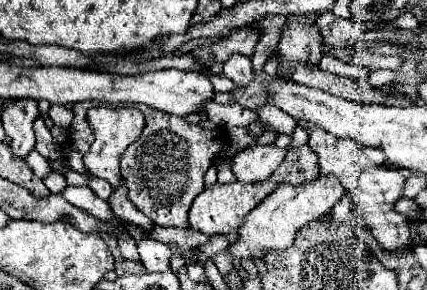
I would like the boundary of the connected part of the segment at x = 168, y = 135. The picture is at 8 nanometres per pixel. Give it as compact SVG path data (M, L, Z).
M131 103L131 107L145 115L145 129L121 155L121 175L129 187L129 199L155 225L185 229L191 201L203 191L203 175L223 153L229 135L225 129L191 125L183 117L159 113L149 105Z

